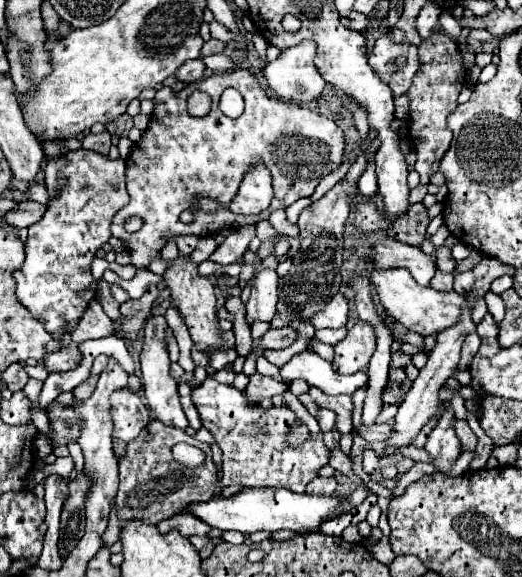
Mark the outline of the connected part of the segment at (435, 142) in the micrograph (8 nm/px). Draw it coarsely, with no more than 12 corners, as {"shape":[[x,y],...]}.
{"shape":[[388,27],[418,47],[408,89],[414,171],[428,183],[450,147],[446,117],[466,83],[452,37]]}

